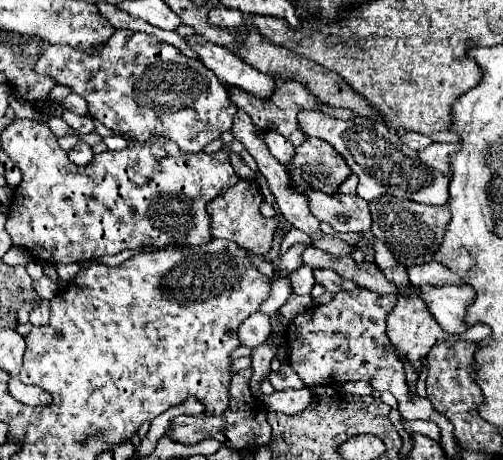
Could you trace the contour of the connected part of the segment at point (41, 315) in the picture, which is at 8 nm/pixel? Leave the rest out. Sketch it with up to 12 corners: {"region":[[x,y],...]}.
{"region":[[49,301],[37,305],[29,315],[31,325],[49,323]]}

